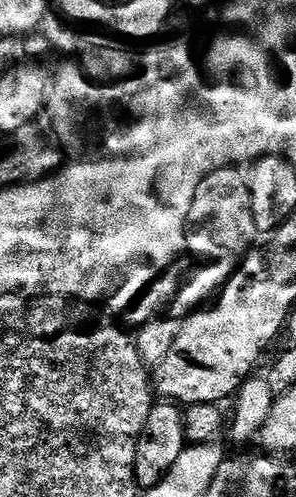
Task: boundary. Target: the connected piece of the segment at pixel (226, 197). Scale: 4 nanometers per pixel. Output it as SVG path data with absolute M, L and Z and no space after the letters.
M242 168L218 169L201 179L201 187L197 187L197 195L193 195L193 207L187 220L187 240L203 256L200 258L212 262L242 258L256 244L255 237L259 236L257 223L253 223L247 173Z

